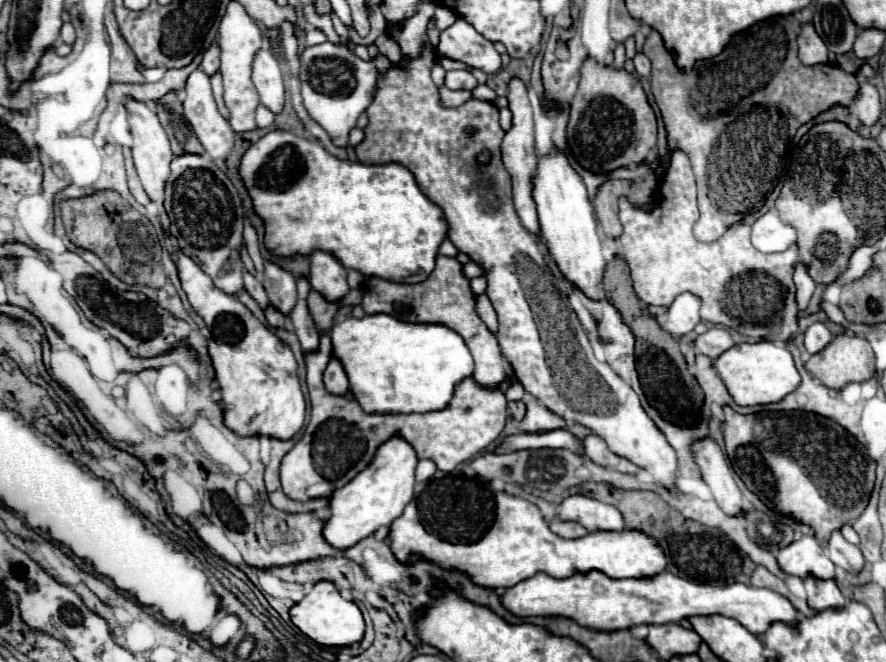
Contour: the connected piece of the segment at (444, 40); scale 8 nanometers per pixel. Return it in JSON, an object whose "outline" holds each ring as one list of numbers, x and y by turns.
{"outline":[[457,19,441,33,437,53,463,61,467,67,475,67,485,73,497,73,501,69,501,55,493,43,463,19]]}

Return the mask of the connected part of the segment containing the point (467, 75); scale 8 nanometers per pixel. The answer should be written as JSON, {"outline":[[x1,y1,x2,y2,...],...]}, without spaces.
{"outline":[[467,69,449,71,445,76,445,86,449,89,469,89,469,91,473,91,477,87,477,79]]}

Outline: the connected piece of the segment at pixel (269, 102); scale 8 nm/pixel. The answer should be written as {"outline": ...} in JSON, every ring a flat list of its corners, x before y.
{"outline":[[267,47,259,49,253,59,253,85,267,109,273,113,279,113,283,109,283,75,277,57]]}

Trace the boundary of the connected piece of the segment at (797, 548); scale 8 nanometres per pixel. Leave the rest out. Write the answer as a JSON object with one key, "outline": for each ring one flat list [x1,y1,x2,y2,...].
{"outline":[[803,535,801,539,781,549,777,553,777,561,785,573,795,577,805,577,807,573,813,573,821,579,835,577,833,561,827,557,825,547,811,535]]}

